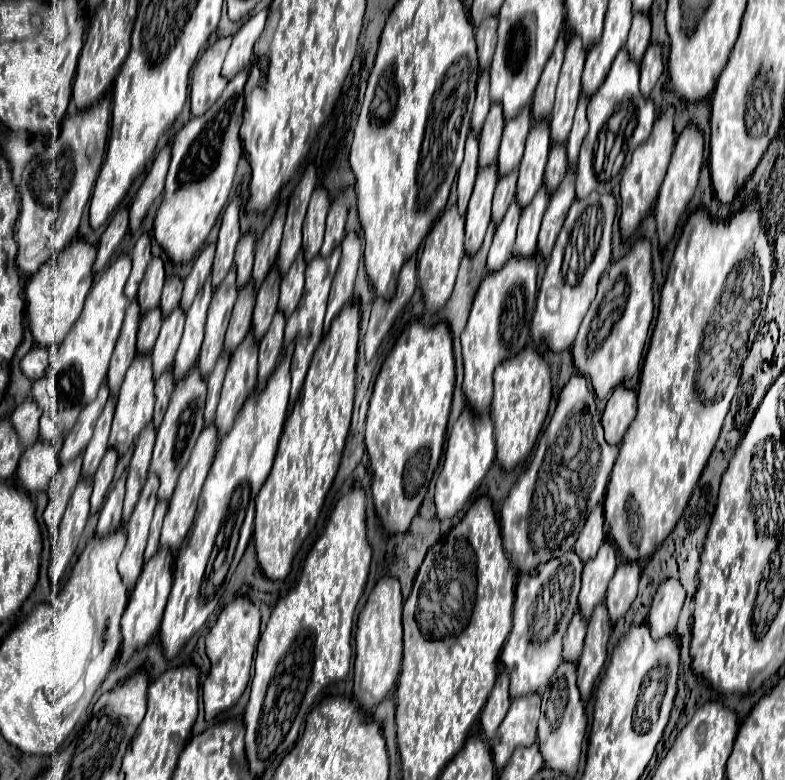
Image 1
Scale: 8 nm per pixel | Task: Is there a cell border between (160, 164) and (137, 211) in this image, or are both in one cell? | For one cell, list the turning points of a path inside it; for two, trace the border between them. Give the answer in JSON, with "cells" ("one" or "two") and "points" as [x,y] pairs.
{"cells":"one","points":[[149,188]]}

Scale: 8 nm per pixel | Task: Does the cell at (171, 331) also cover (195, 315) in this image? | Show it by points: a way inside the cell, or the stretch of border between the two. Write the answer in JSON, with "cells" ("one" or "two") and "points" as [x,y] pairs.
{"cells":"two","points":[[172,367],[181,341],[181,336],[183,335],[184,323],[186,320],[186,311]]}

